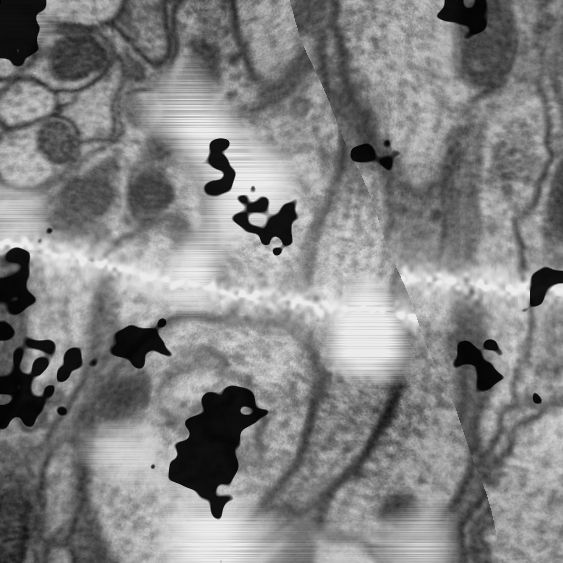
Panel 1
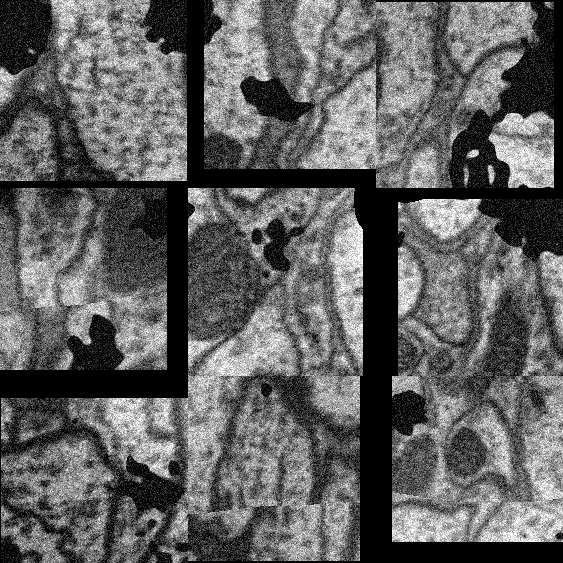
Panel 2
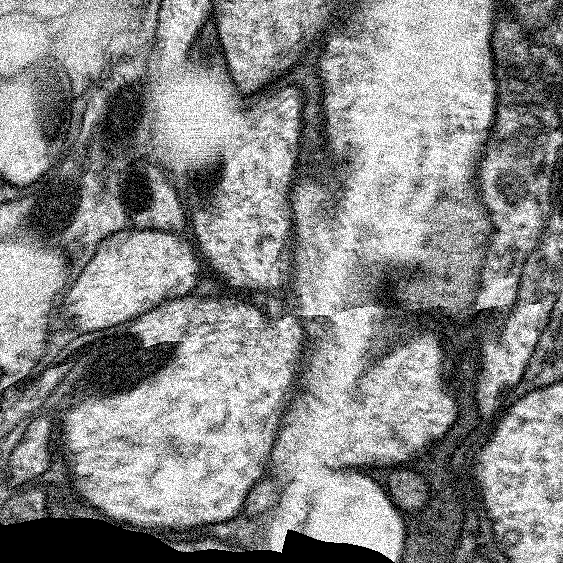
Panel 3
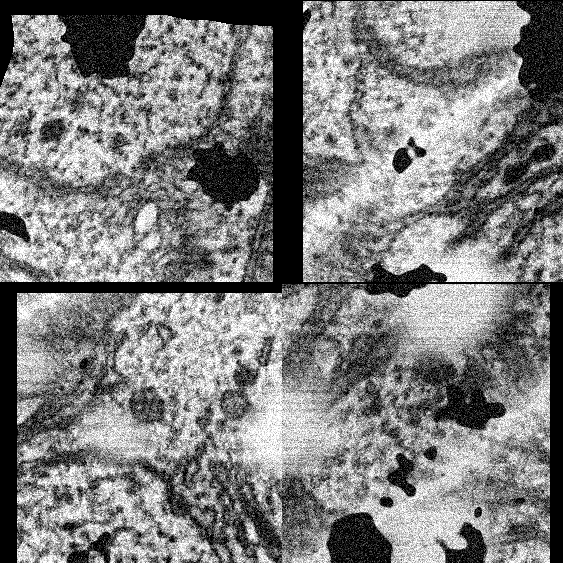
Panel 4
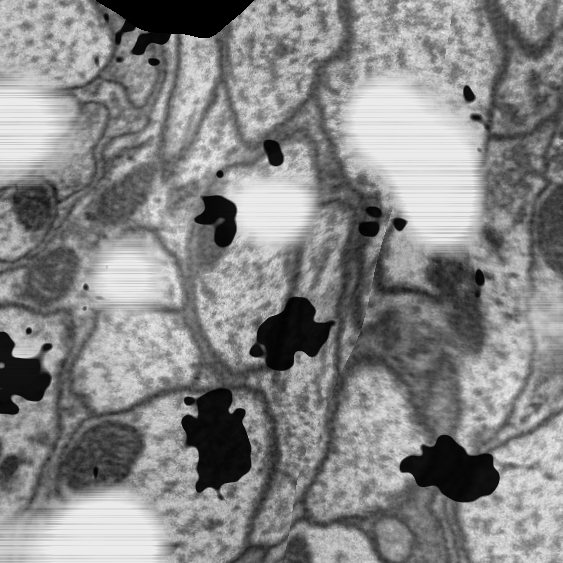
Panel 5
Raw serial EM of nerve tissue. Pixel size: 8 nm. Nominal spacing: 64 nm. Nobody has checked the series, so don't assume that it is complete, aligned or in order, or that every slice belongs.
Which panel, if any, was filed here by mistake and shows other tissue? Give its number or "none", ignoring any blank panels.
4

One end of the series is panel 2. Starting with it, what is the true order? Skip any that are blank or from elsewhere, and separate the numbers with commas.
2, 1, 5, 3

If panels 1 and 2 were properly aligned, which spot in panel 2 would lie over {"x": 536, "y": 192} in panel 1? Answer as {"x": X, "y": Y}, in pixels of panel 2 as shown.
{"x": 81, "y": 251}

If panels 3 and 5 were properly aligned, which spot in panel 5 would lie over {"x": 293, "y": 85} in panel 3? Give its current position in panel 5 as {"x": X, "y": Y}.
{"x": 301, "y": 140}

